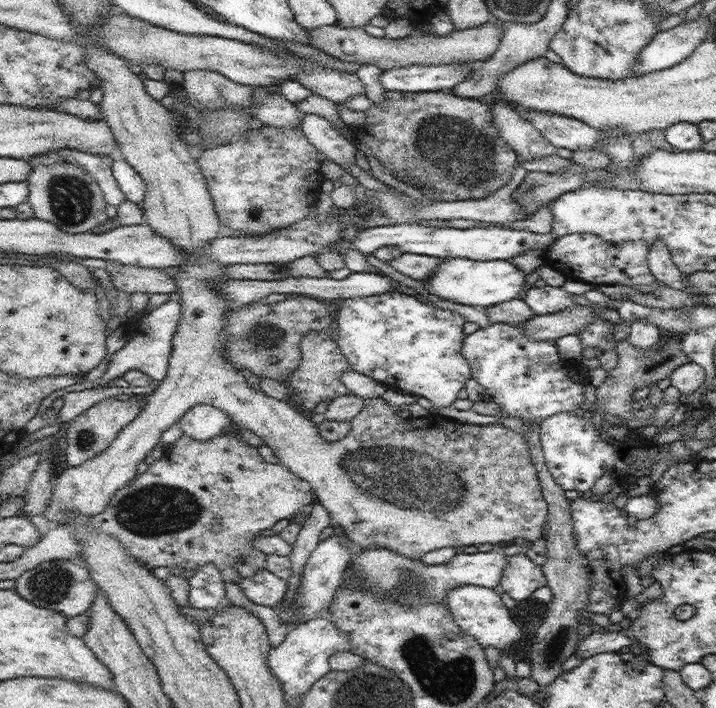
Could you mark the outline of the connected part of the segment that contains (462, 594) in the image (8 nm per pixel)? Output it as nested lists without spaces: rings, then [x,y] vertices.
[[[475,584],[457,586],[457,588],[449,590],[445,606],[447,606],[453,622],[457,624],[457,628],[463,634],[475,638],[475,642],[481,648],[497,648],[501,652],[503,648],[509,648],[517,640],[521,640],[521,630],[509,618],[509,610],[503,606],[501,596],[497,596],[491,588],[483,588],[483,586],[475,586]]]

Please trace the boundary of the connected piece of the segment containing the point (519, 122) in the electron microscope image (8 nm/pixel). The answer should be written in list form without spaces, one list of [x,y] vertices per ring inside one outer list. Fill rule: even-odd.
[[[491,100],[491,112],[493,112],[493,124],[497,128],[497,134],[499,138],[509,144],[509,148],[519,154],[521,162],[531,162],[531,160],[539,160],[539,158],[547,158],[547,156],[555,156],[555,148],[553,144],[549,144],[545,138],[541,138],[541,134],[535,130],[535,126],[531,126],[529,120],[523,120],[517,112],[515,112],[515,106],[507,104],[507,102],[493,102]]]

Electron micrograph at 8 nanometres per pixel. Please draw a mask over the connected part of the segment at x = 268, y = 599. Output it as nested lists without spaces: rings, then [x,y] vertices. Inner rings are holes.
[[[267,568],[257,570],[251,578],[241,578],[233,584],[237,584],[243,590],[243,594],[247,596],[249,602],[253,602],[257,606],[269,606],[271,610],[277,610],[279,602],[287,594],[287,586],[289,586],[279,576],[267,572]]]

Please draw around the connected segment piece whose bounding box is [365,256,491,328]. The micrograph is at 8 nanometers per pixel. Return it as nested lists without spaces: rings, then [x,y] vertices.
[[[365,256],[365,262],[367,262],[371,268],[377,268],[379,272],[383,272],[383,276],[395,280],[397,284],[407,286],[407,288],[415,290],[417,294],[429,298],[429,302],[437,304],[437,308],[441,308],[441,310],[449,310],[449,312],[455,312],[455,314],[461,314],[461,316],[465,318],[465,322],[473,322],[473,324],[477,324],[479,328],[487,328],[487,326],[491,326],[491,322],[489,322],[489,318],[487,318],[487,314],[485,314],[483,310],[473,308],[473,306],[467,306],[467,304],[457,304],[457,302],[451,302],[451,300],[443,300],[443,298],[431,294],[429,290],[425,290],[425,284],[423,284],[423,282],[399,274],[399,272],[393,270],[389,264],[383,264],[383,262],[379,262],[379,260],[373,258],[373,256]]]

